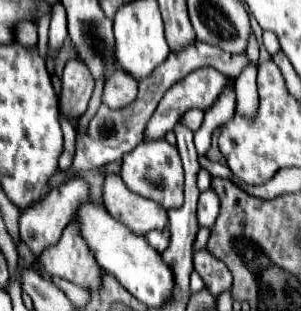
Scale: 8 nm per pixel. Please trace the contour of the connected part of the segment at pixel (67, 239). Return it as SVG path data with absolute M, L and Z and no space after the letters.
M72 219L66 225L60 243L56 243L56 247L48 247L48 251L44 251L44 255L40 255L38 260L40 267L50 275L68 279L78 287L90 287L90 289L100 287L100 267L97 264L98 270L92 270L94 257L90 255L88 245L80 235L78 219Z

